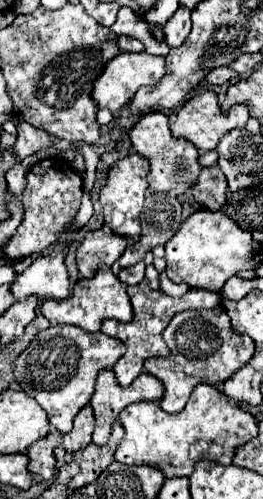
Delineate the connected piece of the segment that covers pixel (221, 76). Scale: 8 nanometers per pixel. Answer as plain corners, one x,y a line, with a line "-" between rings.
217,68
217,70
211,70
211,74
209,74
209,78
205,78
205,82
207,82
207,84
223,84
223,82
227,82
227,80
231,80
231,78
235,78
235,76
237,76
235,70

